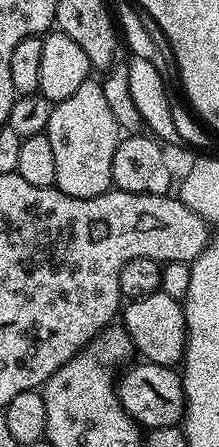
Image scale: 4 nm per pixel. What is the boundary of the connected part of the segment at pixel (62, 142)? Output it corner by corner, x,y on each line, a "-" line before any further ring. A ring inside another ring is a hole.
98,79
81,82
81,86
69,98
54,101
45,135
53,146
53,158
57,166
55,187
73,198
97,198
112,187
113,154
121,139
121,129
117,118
109,111
109,102
105,99
105,90

